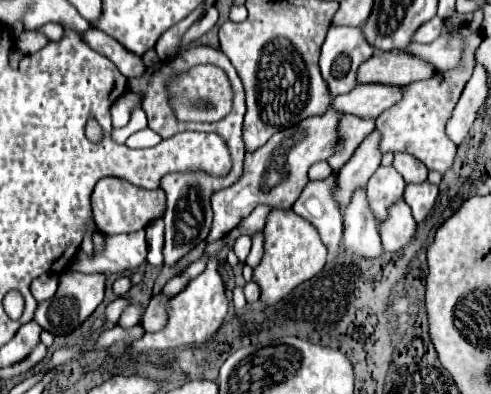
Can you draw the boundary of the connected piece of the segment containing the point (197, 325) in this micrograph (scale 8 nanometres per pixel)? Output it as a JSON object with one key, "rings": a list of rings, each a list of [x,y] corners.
{"rings":[[[206,268],[200,276],[190,280],[188,286],[180,294],[176,294],[170,300],[170,312],[168,312],[170,318],[168,318],[166,328],[162,328],[160,332],[154,332],[154,334],[144,334],[132,346],[138,348],[138,352],[146,352],[152,348],[166,350],[166,348],[178,348],[182,344],[202,344],[202,342],[210,340],[214,336],[214,332],[222,326],[226,312],[228,312],[228,300],[224,294],[222,278],[216,268],[214,270]]]}

